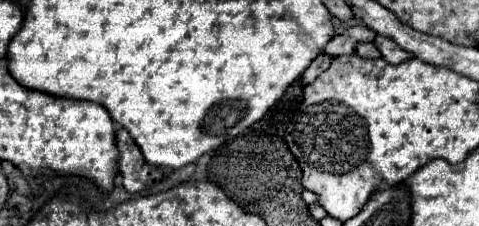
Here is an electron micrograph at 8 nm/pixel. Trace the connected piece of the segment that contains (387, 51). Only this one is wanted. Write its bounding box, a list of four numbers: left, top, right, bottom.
[373,35,413,65]

